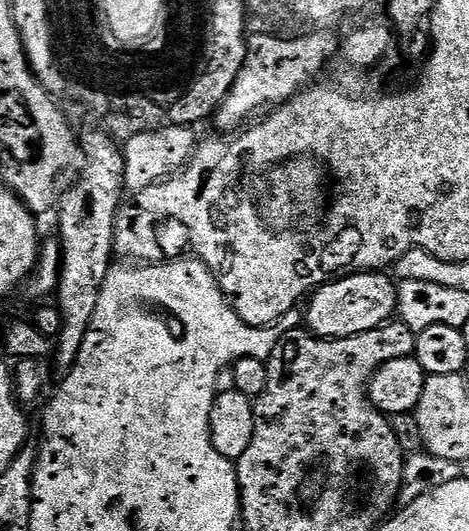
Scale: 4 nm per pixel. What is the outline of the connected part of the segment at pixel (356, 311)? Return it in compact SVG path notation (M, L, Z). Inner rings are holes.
M352 272L325 282L307 299L307 329L317 338L349 338L393 321L397 313L398 286L386 275L384 272Z

